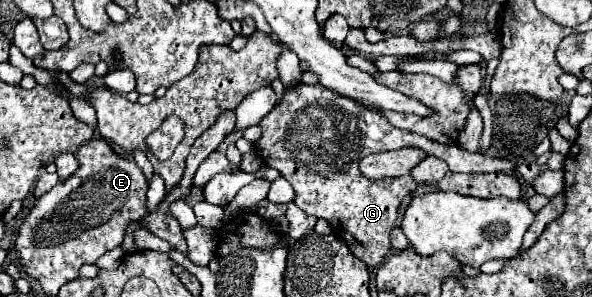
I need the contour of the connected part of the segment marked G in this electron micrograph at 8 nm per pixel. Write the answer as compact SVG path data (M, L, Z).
M298 83L284 91L280 103L262 117L262 137L254 143L256 153L264 165L274 167L296 189L294 203L314 217L322 217L330 223L332 231L346 241L350 251L362 259L368 267L380 265L390 249L388 233L398 219L400 201L414 193L412 177L386 177L368 179L362 175L358 163L380 151L394 151L402 147L420 147L428 155L444 159L450 171L460 173L488 173L488 171L514 171L514 163L502 161L492 155L468 153L460 145L442 145L438 141L416 135L408 129L398 129L388 123L376 111L360 109L348 97L336 97L320 85Z

